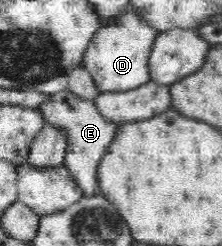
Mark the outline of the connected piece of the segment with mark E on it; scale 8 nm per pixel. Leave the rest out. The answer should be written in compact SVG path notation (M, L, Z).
M69 90L53 94L53 99L41 106L45 120L56 126L63 126L68 131L69 140L65 166L69 168L74 182L83 194L92 196L101 192L98 166L102 157L108 152L116 133L121 129L118 122L108 120L92 101L85 101Z

